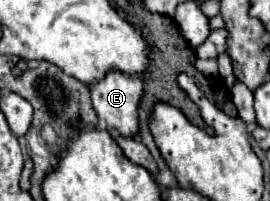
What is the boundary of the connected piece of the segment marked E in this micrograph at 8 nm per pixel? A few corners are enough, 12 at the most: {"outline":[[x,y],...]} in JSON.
{"outline":[[110,72],[90,86],[108,130],[138,136],[142,82]]}

